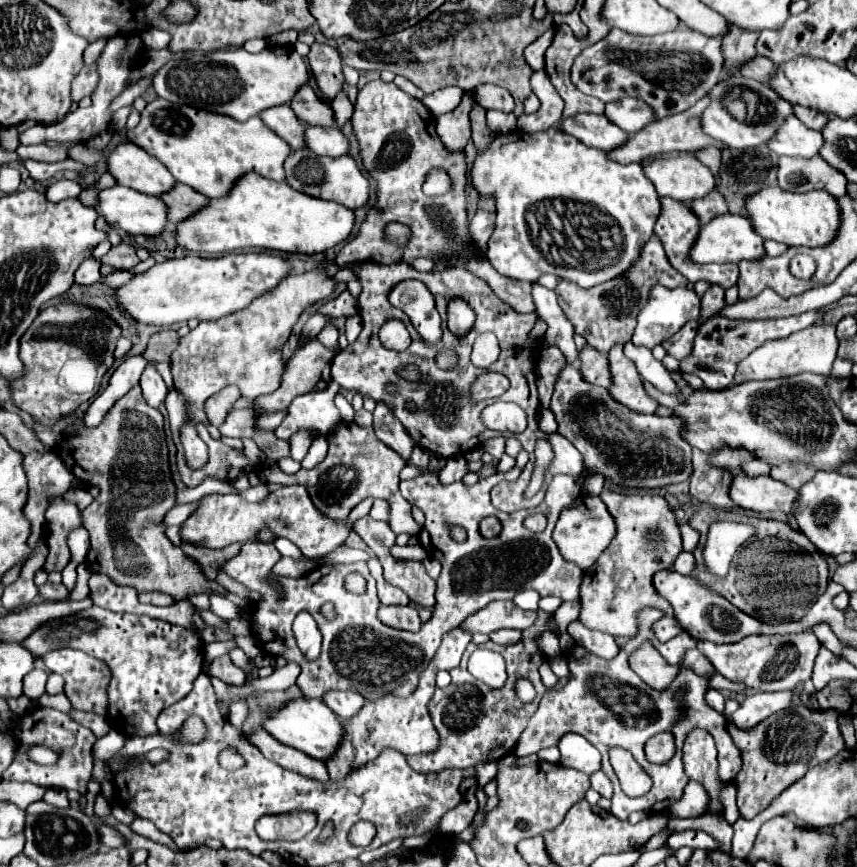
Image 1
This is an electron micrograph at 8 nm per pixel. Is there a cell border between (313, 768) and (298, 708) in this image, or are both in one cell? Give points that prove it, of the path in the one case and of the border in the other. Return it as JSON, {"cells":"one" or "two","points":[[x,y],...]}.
{"cells":"two","points":[[264,730],[267,730],[283,745],[294,747],[310,755],[313,759],[324,761]]}

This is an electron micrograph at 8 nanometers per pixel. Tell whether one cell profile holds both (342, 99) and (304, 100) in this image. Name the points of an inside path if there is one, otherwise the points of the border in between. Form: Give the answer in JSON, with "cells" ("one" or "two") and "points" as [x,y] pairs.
{"cells":"two","points":[[329,101],[334,111],[336,126]]}

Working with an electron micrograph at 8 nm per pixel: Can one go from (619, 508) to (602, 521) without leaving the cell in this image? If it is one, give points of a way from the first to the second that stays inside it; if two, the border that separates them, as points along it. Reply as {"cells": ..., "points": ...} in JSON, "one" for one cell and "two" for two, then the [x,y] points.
{"cells":"two","points":[[584,570],[587,570],[599,559],[603,551],[611,544],[616,533],[613,516],[609,513],[607,506],[600,497]]}

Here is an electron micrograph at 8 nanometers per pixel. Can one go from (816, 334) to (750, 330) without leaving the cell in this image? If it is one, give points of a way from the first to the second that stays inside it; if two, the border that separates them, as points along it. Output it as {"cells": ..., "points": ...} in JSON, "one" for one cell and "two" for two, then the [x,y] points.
{"cells":"two","points":[[746,358],[755,349],[762,347],[769,341],[789,337],[789,335],[801,329],[806,329],[811,325],[818,324],[818,322],[825,321]]}

